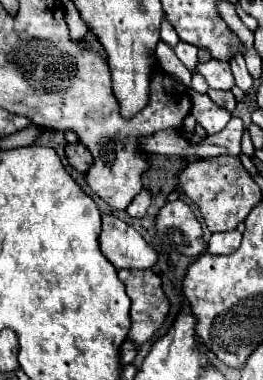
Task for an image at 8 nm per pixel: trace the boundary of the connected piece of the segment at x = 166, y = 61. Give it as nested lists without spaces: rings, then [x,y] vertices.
[[[159,41],[159,43],[157,43],[157,59],[159,59],[159,65],[163,67],[165,73],[177,77],[185,87],[189,87],[191,71],[175,57],[173,47],[169,47],[169,45],[165,45],[163,41]]]

